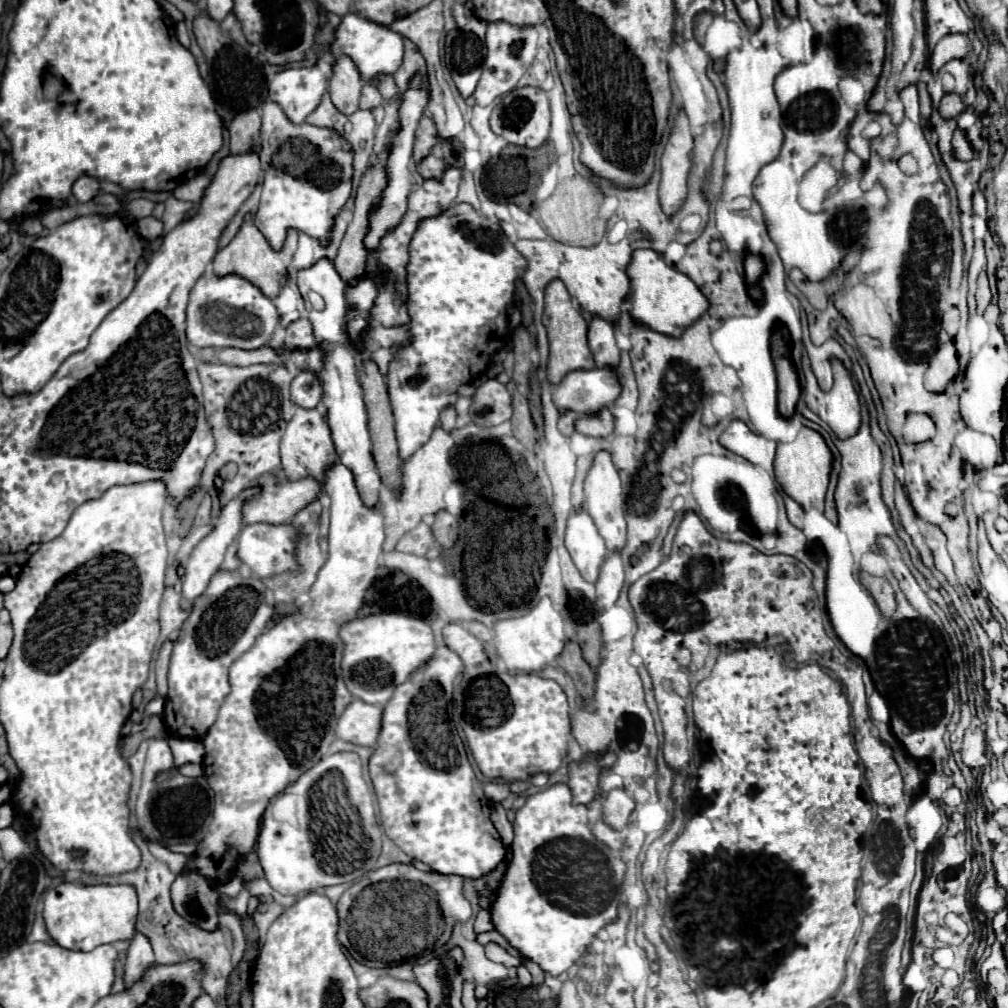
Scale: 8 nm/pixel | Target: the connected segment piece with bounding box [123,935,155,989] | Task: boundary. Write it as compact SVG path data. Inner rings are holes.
M135 935L131 939L129 945L129 953L127 953L127 961L125 961L125 989L129 989L129 985L133 985L135 981L139 981L145 971L153 965L153 949L147 941L147 937L143 935Z

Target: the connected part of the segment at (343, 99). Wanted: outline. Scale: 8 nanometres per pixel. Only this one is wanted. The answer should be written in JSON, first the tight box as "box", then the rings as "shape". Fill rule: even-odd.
{"box":[329,55,363,115],"shape":[[[347,55],[337,57],[333,63],[333,73],[329,77],[329,95],[333,105],[345,115],[355,113],[359,109],[361,87],[363,79],[357,65]]]}

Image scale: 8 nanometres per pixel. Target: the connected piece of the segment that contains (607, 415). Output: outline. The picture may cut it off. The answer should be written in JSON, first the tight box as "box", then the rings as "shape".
{"box":[575,407,613,437],"shape":[[[605,407],[601,409],[599,413],[595,415],[589,415],[589,417],[579,417],[577,423],[575,423],[575,429],[583,435],[589,435],[589,437],[607,437],[613,433],[613,415],[611,411]]]}

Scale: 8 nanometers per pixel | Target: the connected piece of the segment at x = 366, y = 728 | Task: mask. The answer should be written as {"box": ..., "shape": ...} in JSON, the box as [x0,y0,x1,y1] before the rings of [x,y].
{"box":[337,699,381,747],"shape":[[[355,699],[337,721],[337,737],[353,745],[373,747],[381,731],[381,707]]]}

